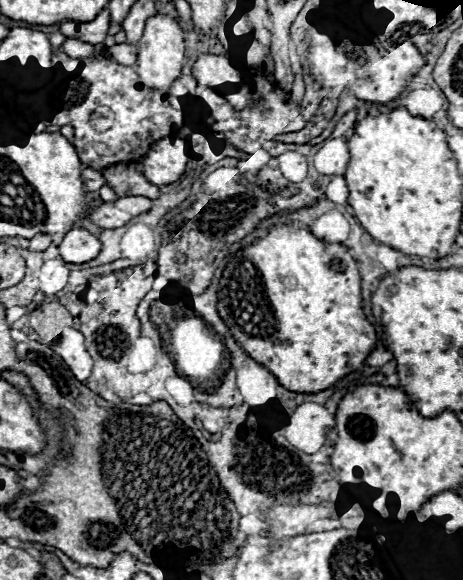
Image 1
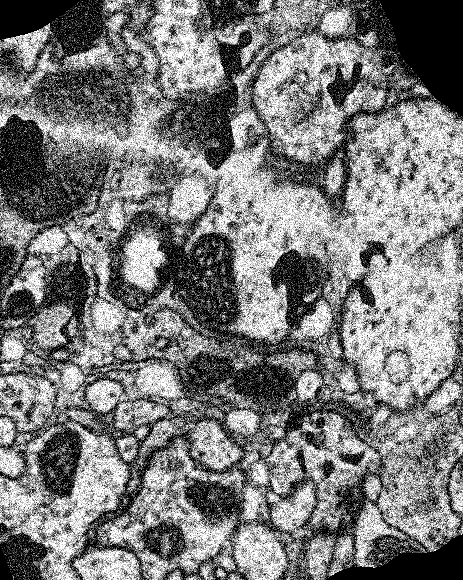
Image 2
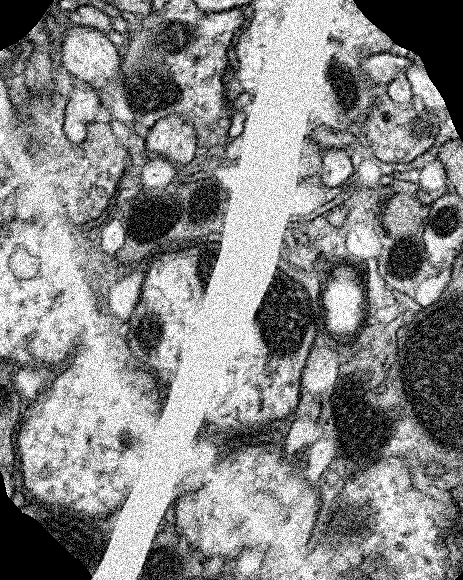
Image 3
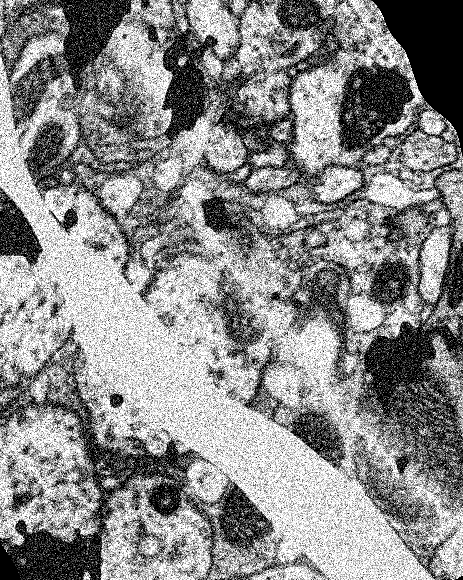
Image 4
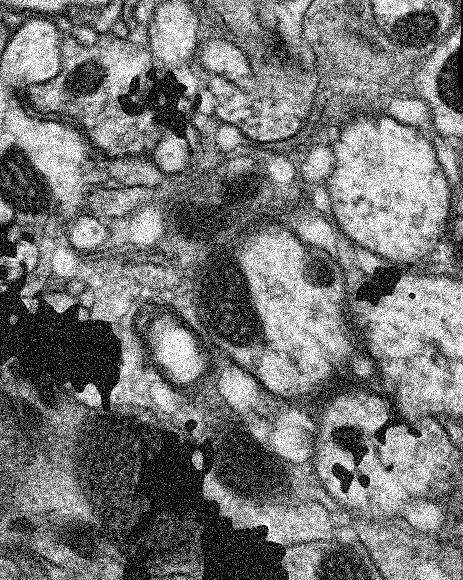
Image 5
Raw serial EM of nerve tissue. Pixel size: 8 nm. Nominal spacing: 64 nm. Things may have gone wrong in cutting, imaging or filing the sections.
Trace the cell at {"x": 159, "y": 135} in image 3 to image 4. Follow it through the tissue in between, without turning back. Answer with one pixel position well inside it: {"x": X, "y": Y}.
{"x": 223, "y": 148}

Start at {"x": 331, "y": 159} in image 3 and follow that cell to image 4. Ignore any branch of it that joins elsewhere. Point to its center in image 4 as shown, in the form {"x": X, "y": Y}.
{"x": 335, "y": 184}

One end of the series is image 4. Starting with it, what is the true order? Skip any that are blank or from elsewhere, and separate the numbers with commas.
4, 1, 5, 2, 3

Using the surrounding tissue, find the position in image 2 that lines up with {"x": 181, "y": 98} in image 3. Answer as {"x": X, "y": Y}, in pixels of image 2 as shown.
{"x": 187, "y": 483}

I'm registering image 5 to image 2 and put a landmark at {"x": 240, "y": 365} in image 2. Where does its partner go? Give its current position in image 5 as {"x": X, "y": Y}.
{"x": 223, "y": 210}

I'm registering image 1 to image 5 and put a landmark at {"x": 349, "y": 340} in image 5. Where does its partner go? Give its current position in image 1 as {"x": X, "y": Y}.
{"x": 361, "y": 330}

